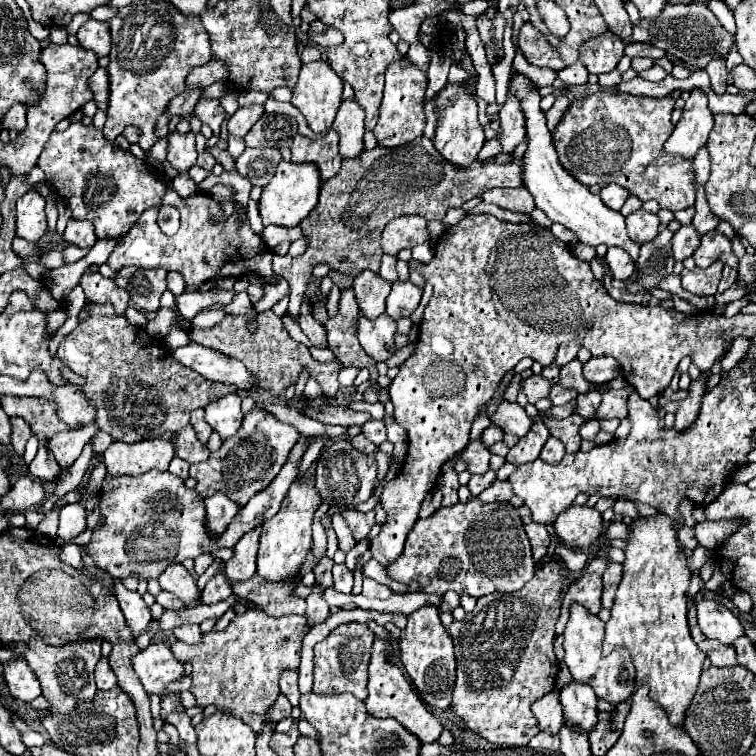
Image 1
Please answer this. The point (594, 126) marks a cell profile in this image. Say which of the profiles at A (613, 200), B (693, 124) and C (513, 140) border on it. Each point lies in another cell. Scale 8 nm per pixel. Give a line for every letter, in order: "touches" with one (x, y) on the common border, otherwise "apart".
A: touches (617, 184)
B: touches (673, 154)
C: apart

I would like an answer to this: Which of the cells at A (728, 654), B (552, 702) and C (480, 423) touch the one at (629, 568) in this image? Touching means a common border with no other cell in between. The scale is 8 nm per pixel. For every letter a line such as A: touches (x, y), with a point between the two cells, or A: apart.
A: touches (701, 649)
B: apart
C: apart

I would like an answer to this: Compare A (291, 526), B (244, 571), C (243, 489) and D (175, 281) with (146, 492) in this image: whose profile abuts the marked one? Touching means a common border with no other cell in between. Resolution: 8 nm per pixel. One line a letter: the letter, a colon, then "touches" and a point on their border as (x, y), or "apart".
A: touches (280, 504)
B: touches (246, 532)
C: touches (275, 476)
D: apart

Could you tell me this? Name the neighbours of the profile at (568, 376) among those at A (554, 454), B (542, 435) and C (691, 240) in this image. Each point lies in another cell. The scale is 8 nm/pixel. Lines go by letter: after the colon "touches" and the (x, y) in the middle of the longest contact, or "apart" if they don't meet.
A: apart
B: apart
C: apart

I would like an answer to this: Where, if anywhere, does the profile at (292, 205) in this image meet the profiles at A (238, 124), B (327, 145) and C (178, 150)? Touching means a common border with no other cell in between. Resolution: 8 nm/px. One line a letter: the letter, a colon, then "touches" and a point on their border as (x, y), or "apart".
A: apart
B: touches (310, 162)
C: apart

